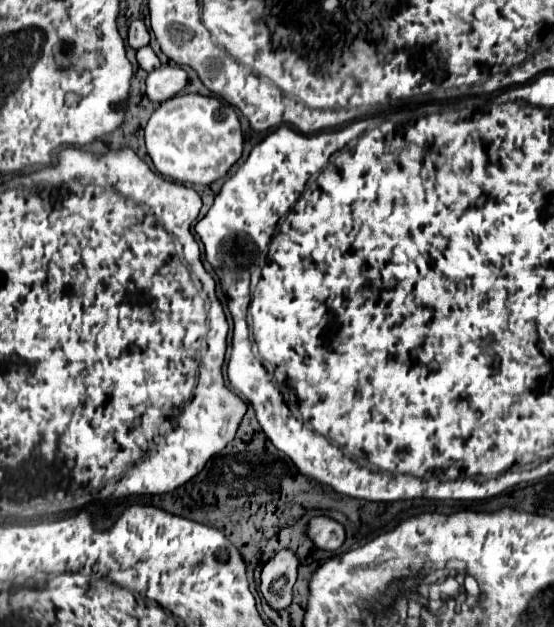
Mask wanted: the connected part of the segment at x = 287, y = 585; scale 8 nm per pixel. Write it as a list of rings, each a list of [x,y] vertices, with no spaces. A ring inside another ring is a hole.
[[[283,548],[279,550],[261,570],[261,594],[267,604],[275,610],[285,610],[291,600],[291,588],[297,580],[297,566],[299,558],[293,550]]]

